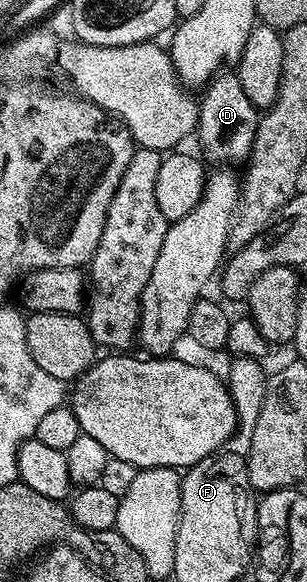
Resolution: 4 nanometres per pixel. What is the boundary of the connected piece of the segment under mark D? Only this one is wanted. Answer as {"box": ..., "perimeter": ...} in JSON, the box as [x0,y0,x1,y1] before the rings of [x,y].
{"box":[195,73,259,168],"perimeter":[[[236,73],[214,74],[199,94],[195,138],[201,141],[200,157],[206,163],[214,162],[212,165],[217,168],[232,167],[232,162],[244,163],[253,151],[258,117],[259,111],[247,100],[247,92],[243,92],[243,84],[239,84]]]}

